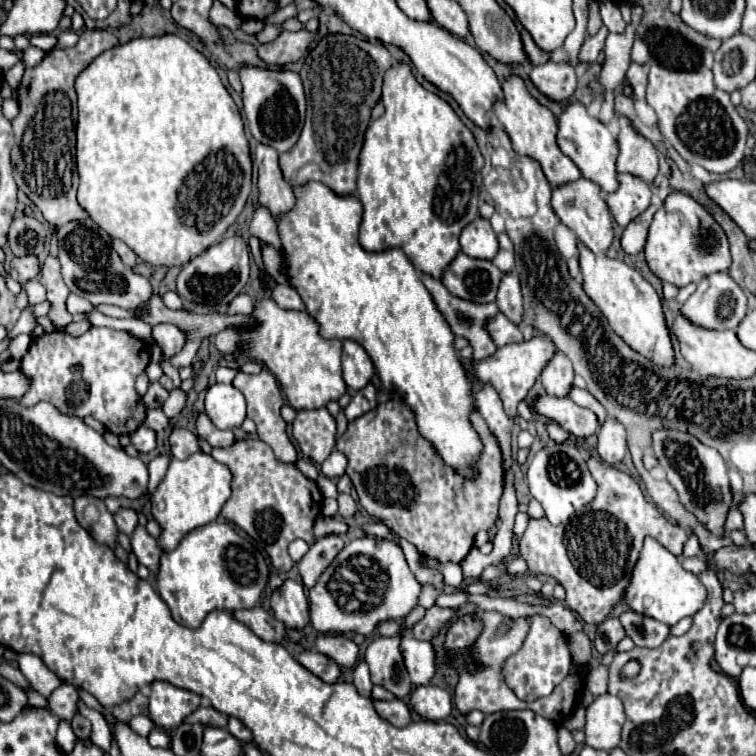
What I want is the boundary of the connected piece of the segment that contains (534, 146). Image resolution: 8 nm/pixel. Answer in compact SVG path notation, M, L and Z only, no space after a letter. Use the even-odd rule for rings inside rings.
M518 76L506 80L502 84L502 90L504 90L504 100L494 104L494 114L504 124L508 136L512 138L514 150L518 154L524 154L524 156L530 156L530 158L538 160L542 170L544 170L544 176L546 176L546 180L550 182L552 188L576 182L582 174L580 174L578 166L556 144L556 118L554 118L554 114L546 106L538 104L528 94L522 78L518 78Z

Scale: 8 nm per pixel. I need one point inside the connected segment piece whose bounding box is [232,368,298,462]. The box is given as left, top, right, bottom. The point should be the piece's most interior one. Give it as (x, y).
(263, 395)

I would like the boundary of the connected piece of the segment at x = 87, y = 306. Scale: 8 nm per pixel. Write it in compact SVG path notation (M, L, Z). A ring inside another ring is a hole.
M70 294L68 296L68 312L70 314L80 314L80 312L90 312L90 310L94 310L94 306L88 302L88 300L84 300L84 298L80 298L80 296L76 296L76 294Z

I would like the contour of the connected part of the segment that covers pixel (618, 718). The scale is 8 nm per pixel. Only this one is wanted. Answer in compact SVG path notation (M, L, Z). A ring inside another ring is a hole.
M602 694L602 696L596 696L594 702L590 706L586 706L586 726L584 726L584 732L586 732L586 746L590 748L596 748L596 750L612 750L618 746L620 742L620 728L624 724L624 708L620 704L620 700L612 694Z

